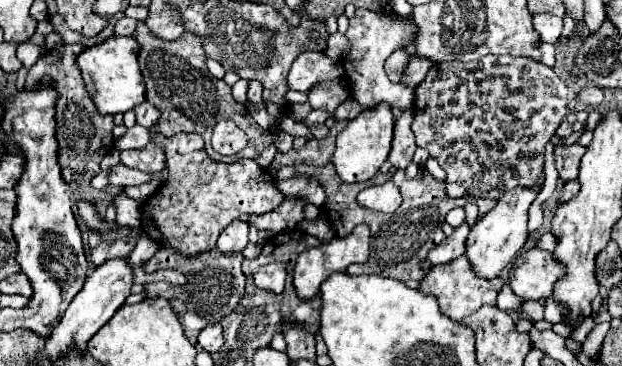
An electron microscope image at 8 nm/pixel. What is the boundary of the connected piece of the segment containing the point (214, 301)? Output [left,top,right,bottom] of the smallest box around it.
[145,247,245,343]

